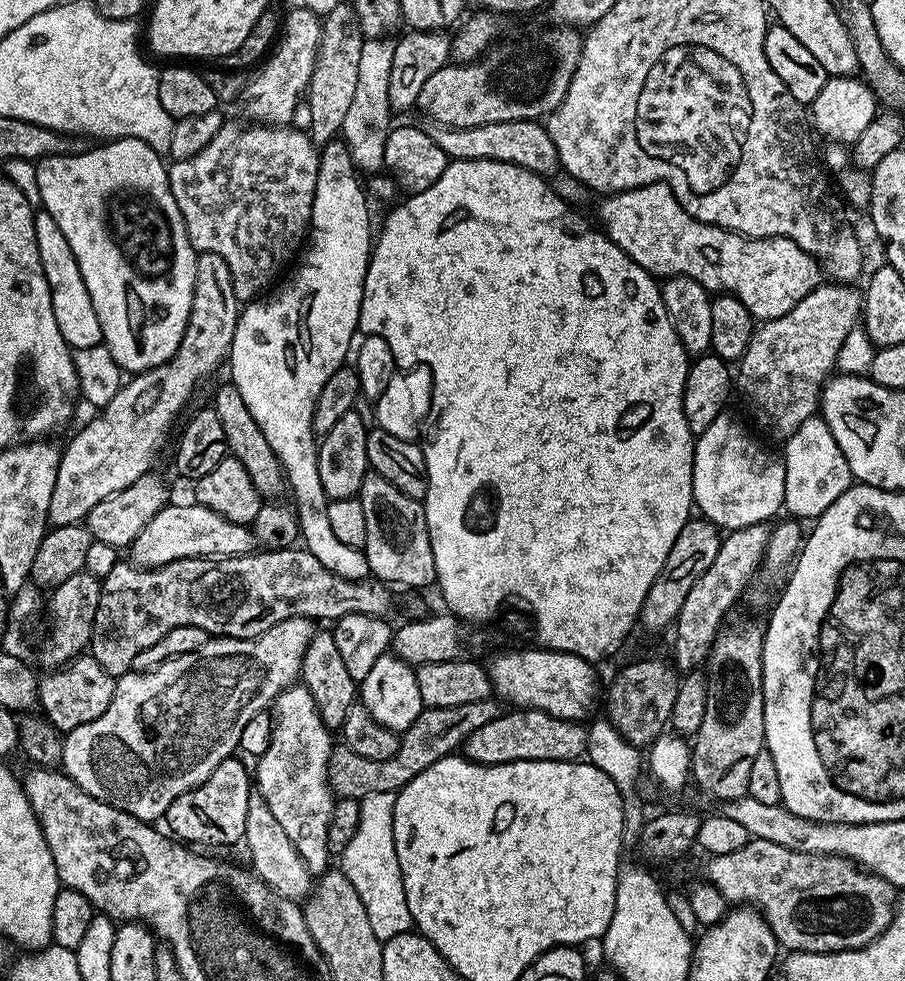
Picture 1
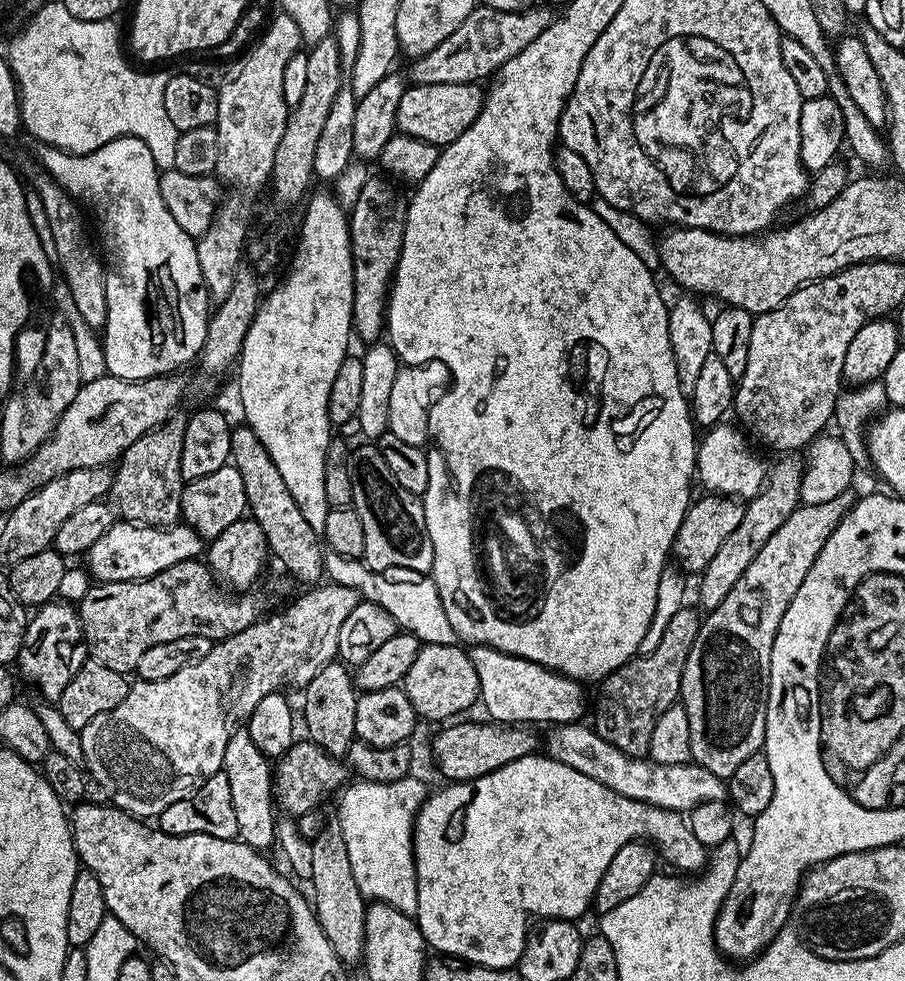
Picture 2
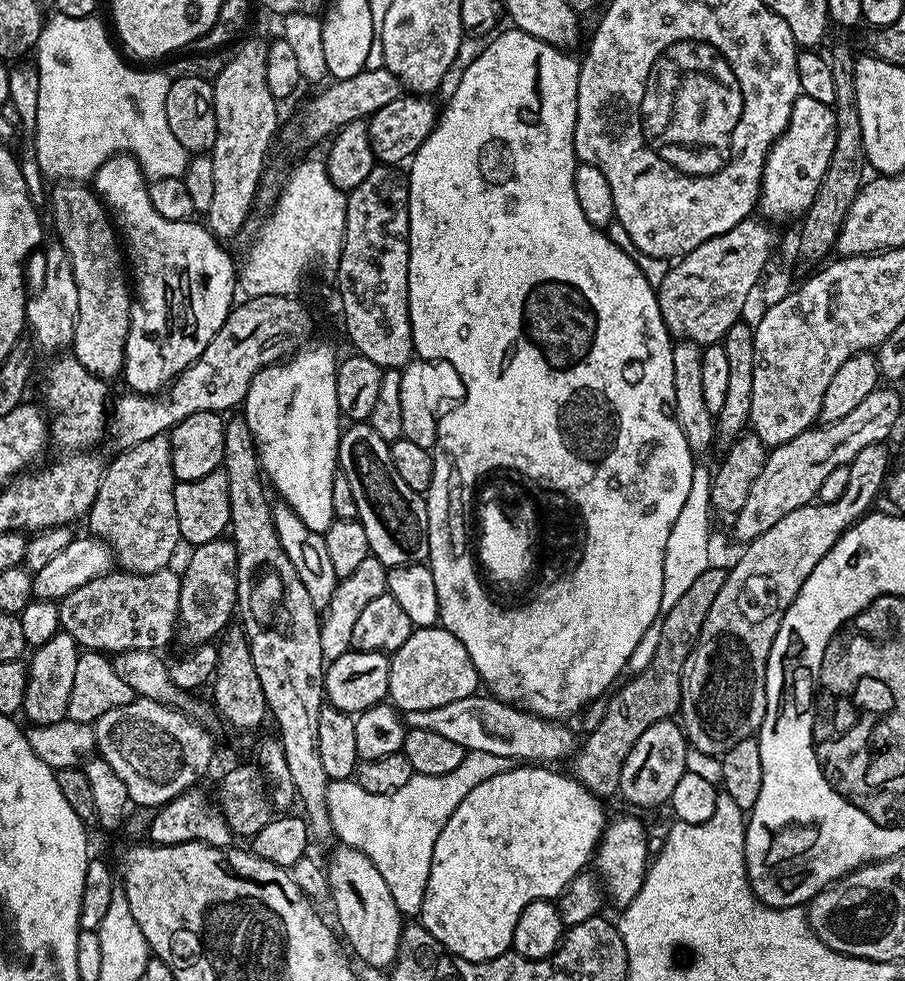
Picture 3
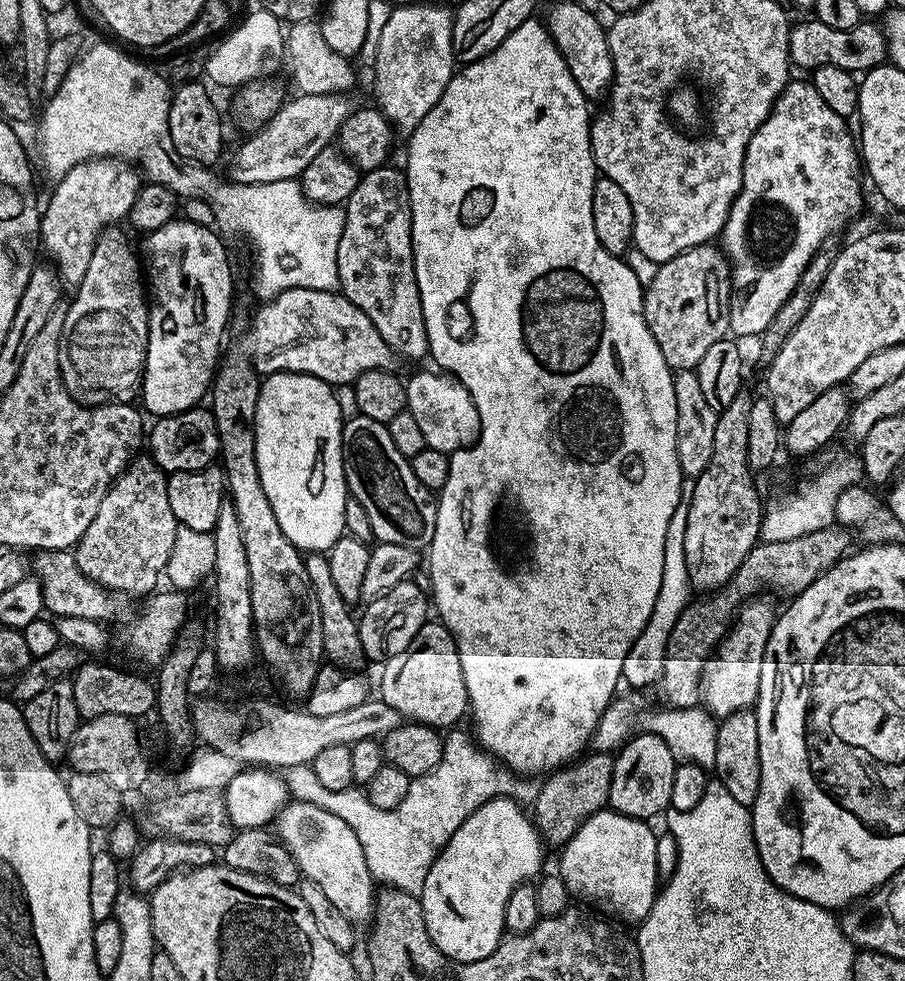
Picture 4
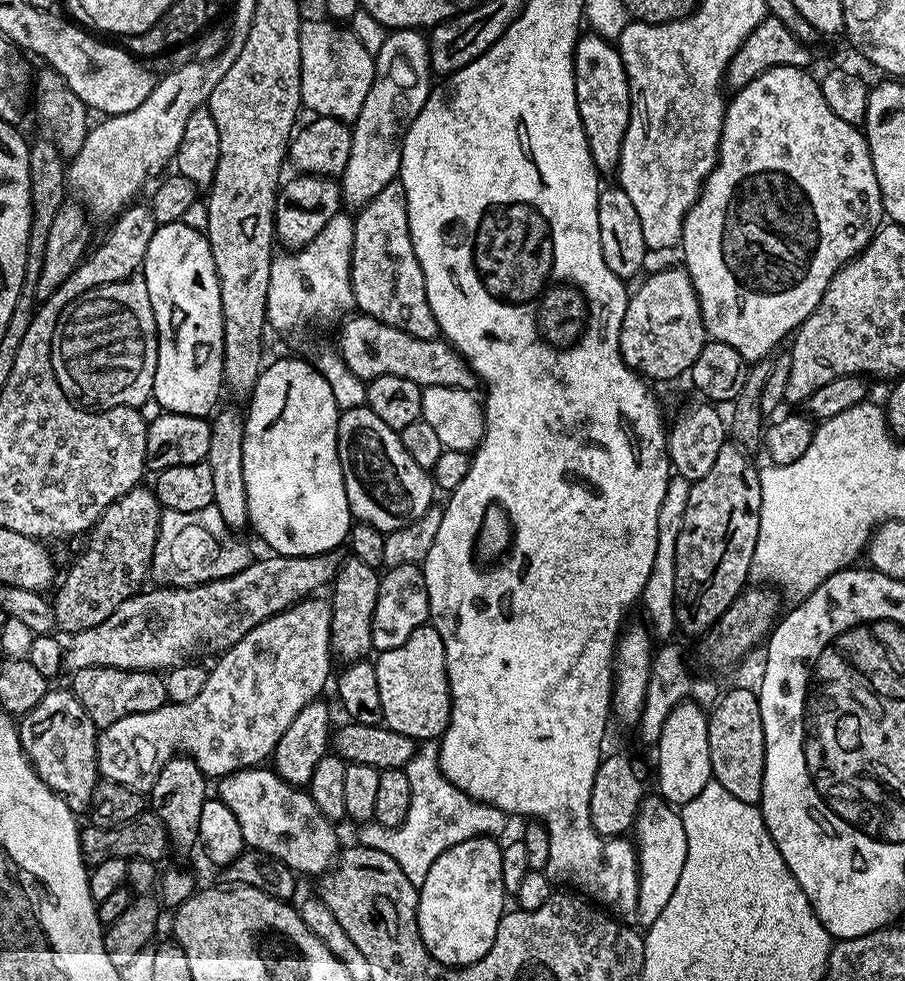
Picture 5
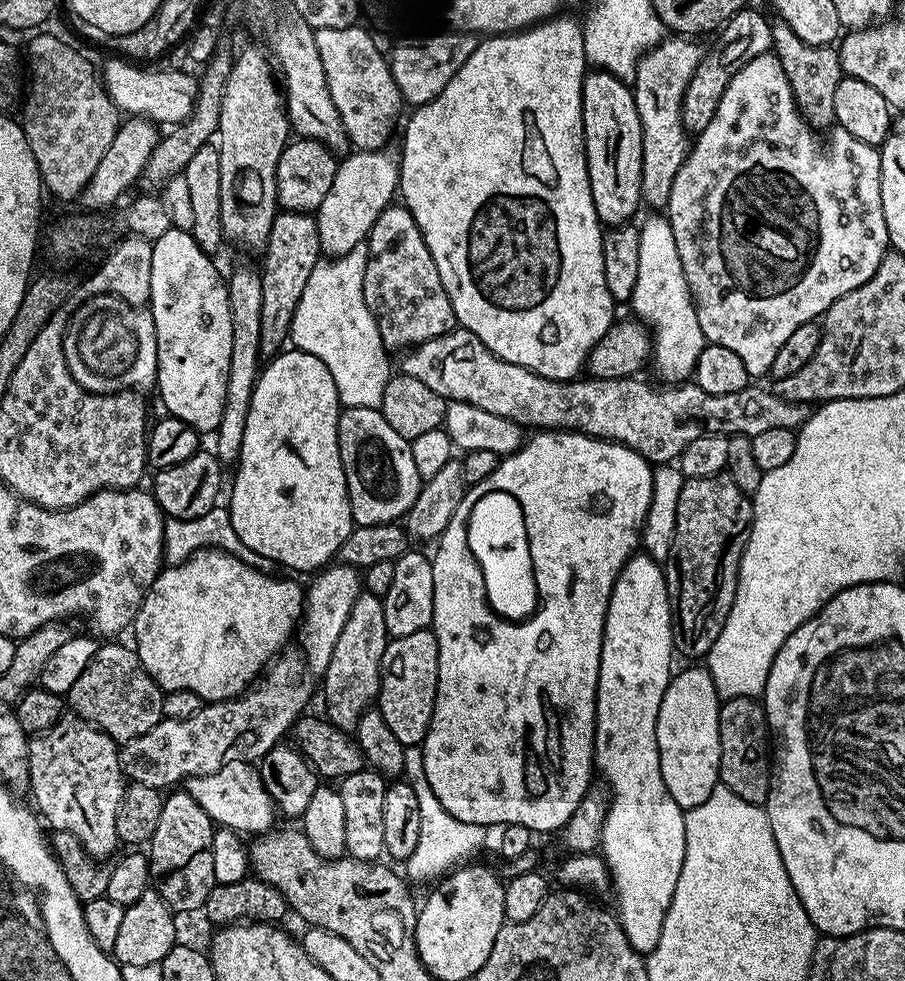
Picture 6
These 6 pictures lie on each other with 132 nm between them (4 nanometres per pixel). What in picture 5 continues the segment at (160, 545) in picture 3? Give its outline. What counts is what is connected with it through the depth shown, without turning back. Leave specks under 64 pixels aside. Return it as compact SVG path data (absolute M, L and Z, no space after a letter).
M137 486L130 489L125 496L118 498L103 514L96 519L87 533L88 545L76 556L76 561L68 568L68 573L59 581L55 589L56 598L51 601L53 612L56 615L56 627L64 634L90 630L90 626L98 626L98 622L106 622L114 610L126 598L136 595L145 587L149 579L151 556L154 554L155 540L158 538L159 520L162 505L156 498L151 487Z

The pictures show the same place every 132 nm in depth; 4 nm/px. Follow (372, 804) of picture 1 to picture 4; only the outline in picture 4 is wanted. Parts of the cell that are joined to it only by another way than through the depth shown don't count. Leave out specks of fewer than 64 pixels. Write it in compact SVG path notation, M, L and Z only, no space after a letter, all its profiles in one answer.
M462 728L449 729L442 739L443 754L438 766L425 775L413 777L409 793L402 800L402 805L394 810L379 810L372 806L367 793L354 786L346 791L326 789L315 777L310 764L283 768L280 775L292 800L322 806L350 826L362 845L367 868L375 881L418 898L433 861L474 810L480 809L487 801L502 799L515 800L521 806L531 806L535 804L540 789L540 784L534 782L528 796L513 791L512 788L516 788L516 784L523 782L525 777L505 768L497 758L489 756Z

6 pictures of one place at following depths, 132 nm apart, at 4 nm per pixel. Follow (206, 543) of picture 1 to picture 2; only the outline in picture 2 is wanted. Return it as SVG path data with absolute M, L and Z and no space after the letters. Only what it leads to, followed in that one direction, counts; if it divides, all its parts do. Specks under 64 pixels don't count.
M121 519L112 524L86 554L86 568L97 581L126 582L145 580L170 566L195 560L205 551L205 537L200 536L189 524L177 522L167 528L158 528L139 522Z

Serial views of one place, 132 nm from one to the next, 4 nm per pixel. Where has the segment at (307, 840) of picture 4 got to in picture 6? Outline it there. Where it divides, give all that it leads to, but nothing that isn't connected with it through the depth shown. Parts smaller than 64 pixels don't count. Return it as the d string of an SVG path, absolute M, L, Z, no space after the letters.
M230 762L205 776L190 776L186 780L186 790L190 798L206 810L213 825L239 834L263 834L273 827L272 819L278 816L259 771L251 763Z

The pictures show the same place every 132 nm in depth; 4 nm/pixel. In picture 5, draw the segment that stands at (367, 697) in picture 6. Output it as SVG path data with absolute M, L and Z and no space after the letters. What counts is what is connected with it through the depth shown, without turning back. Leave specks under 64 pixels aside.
M348 558L336 571L336 579L330 585L330 603L332 605L332 646L337 657L344 662L355 662L367 657L373 651L372 623L374 622L374 606L378 606L378 590L381 573L377 569L366 566L366 562L358 562Z

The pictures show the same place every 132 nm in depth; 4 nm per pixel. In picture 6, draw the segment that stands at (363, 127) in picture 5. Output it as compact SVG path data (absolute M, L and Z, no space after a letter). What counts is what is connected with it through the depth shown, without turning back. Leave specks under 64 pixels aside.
M356 150L345 155L339 161L334 183L330 185L330 190L326 190L326 198L322 198L322 206L314 213L321 253L328 258L345 256L354 250L354 246L365 243L369 230L382 210L393 203L399 183L400 161L395 155L391 156L388 150Z

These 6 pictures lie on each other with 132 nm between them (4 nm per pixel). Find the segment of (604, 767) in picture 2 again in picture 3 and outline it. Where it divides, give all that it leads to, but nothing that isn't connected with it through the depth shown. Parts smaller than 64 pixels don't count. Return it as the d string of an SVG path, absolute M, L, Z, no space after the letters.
M488 694L467 696L434 710L408 711L403 713L402 719L407 729L432 730L450 742L456 742L465 751L501 755L511 762L567 761L578 748L578 739L567 728L567 723L535 716L532 712L517 708L515 704L506 704Z

